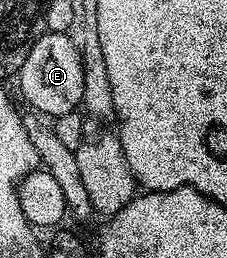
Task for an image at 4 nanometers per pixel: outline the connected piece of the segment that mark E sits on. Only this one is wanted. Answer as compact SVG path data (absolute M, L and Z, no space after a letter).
M51 31L41 35L32 45L24 65L18 70L16 82L22 90L22 95L35 107L42 117L57 117L77 112L82 107L84 93L84 69L82 68L82 53L77 42L70 40L69 34L61 31Z

